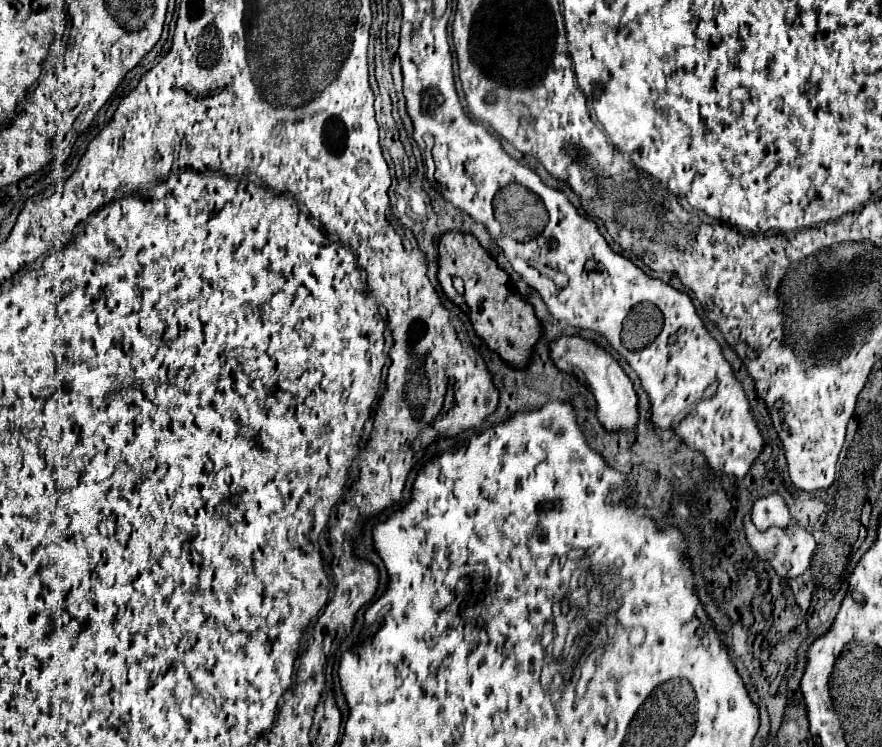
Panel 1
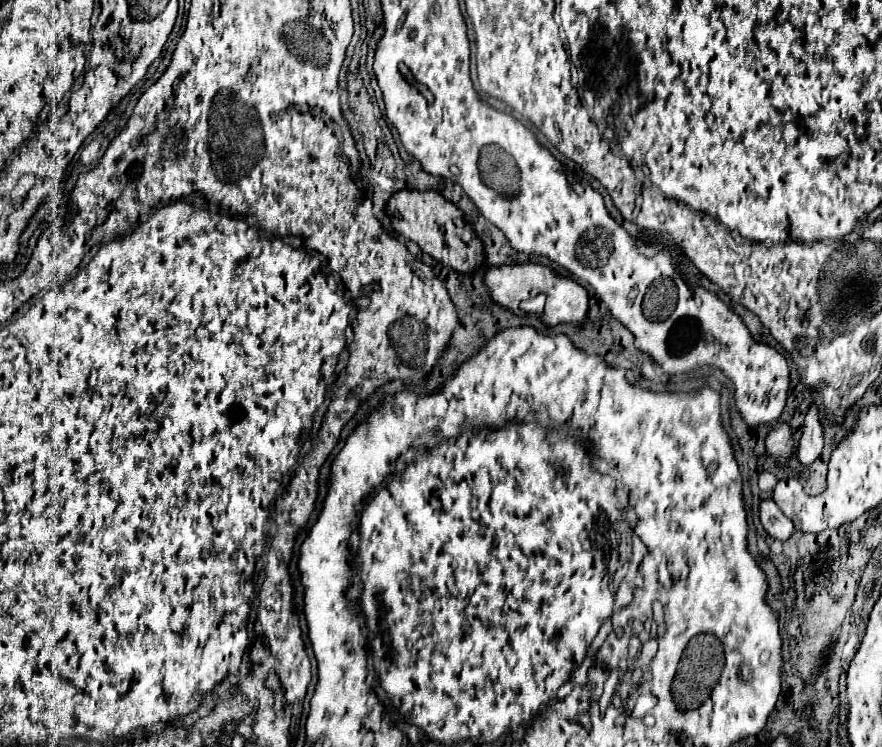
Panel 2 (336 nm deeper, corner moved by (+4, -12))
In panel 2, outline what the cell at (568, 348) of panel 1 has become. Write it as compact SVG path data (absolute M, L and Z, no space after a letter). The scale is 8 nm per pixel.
M504 264L504 266L488 266L484 270L484 284L490 290L490 296L510 308L514 314L520 314L520 300L534 298L538 294L546 294L546 306L544 306L544 318L548 326L564 324L564 322L584 322L588 312L588 292L574 282L572 278L556 274L546 264Z

